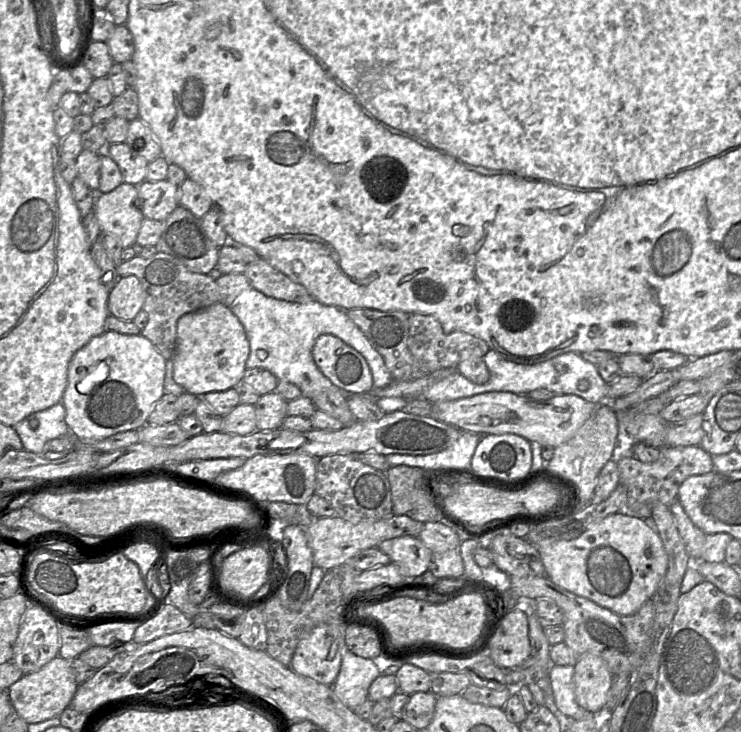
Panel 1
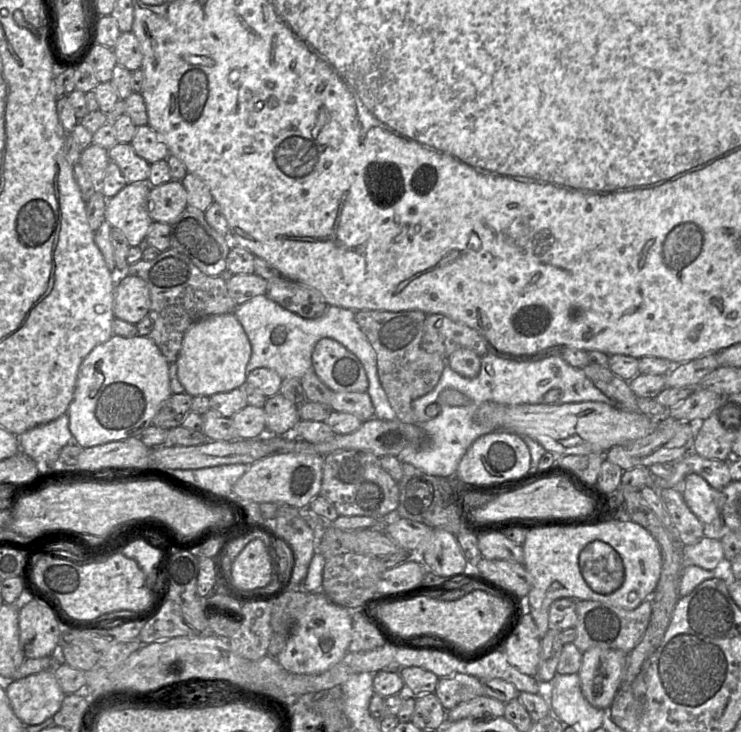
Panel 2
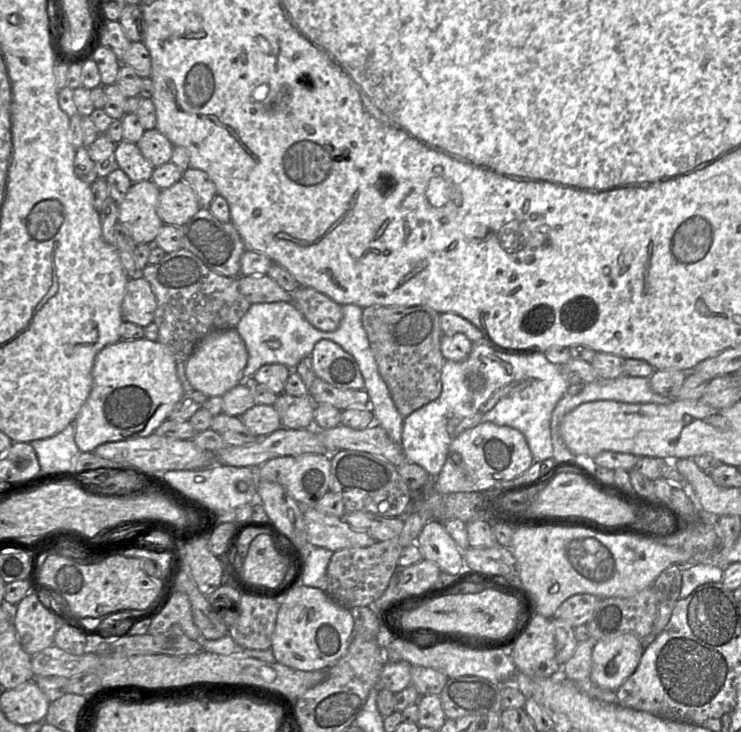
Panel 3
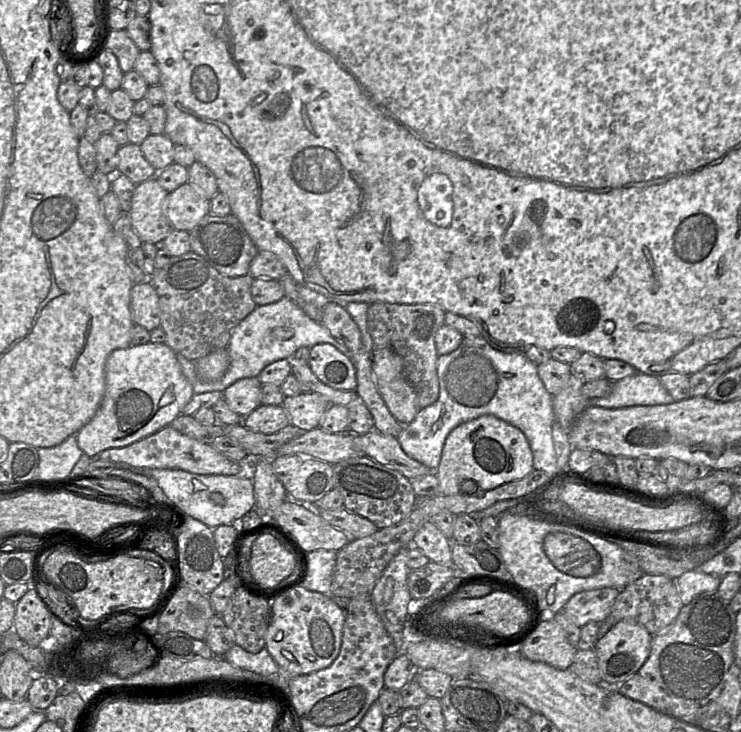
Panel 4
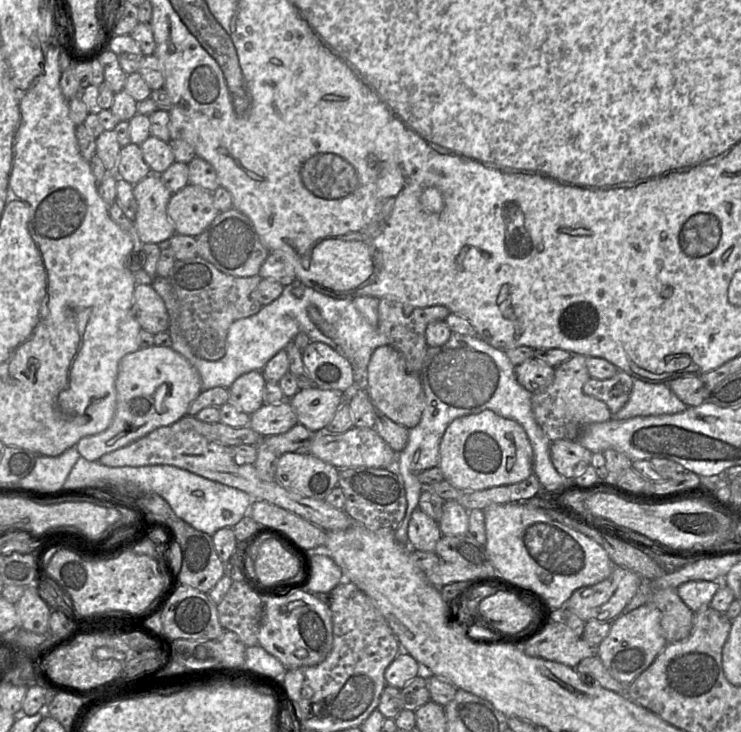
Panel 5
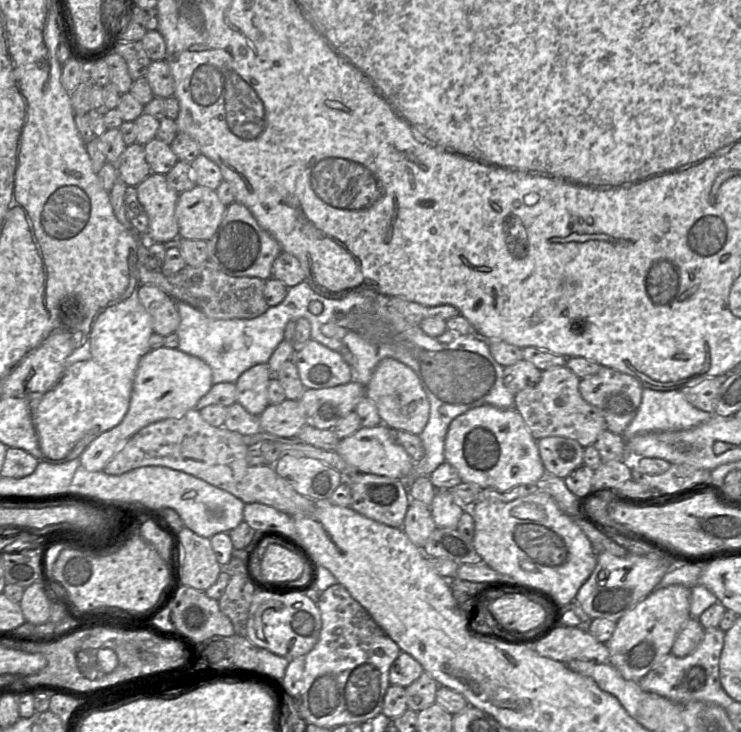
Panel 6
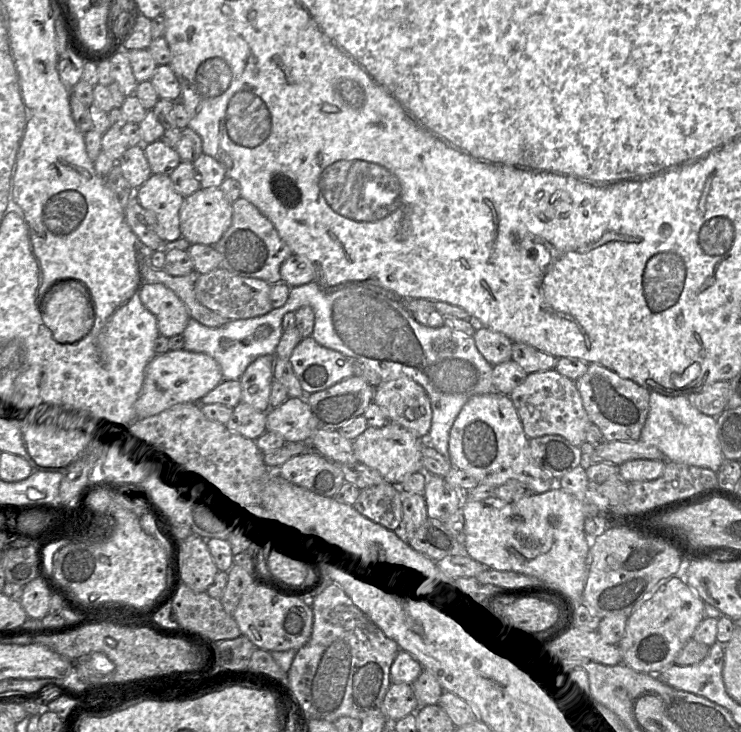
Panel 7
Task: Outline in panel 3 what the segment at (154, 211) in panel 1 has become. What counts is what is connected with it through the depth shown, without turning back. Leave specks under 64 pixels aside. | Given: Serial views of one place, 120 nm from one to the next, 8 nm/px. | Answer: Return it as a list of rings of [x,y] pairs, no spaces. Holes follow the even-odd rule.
[[[180,180],[162,189],[157,203],[157,214],[165,225],[180,227],[193,217],[201,208],[194,190]]]

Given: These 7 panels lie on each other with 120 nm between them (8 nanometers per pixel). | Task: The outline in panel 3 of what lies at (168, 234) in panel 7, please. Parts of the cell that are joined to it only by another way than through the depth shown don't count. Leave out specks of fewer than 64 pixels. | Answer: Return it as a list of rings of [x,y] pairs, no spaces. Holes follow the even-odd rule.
[[[151,180],[140,181],[131,185],[124,200],[118,204],[118,222],[127,227],[137,245],[154,241],[164,225],[156,211],[160,192]]]

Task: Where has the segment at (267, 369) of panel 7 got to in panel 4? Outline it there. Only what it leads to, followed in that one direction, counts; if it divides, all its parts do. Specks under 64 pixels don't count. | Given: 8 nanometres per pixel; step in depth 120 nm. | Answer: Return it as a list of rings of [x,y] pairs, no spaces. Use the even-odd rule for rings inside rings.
[[[258,377],[242,378],[223,391],[223,398],[232,411],[247,416],[262,404],[261,387]]]

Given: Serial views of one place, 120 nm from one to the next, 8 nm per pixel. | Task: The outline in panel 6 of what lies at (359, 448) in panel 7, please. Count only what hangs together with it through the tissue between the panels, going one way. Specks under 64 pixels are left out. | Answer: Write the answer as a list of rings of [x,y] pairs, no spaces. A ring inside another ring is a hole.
[[[385,424],[375,427],[361,427],[352,435],[339,440],[335,452],[360,473],[387,476],[395,479],[408,476],[414,465],[414,461],[404,448],[393,440],[391,428]]]

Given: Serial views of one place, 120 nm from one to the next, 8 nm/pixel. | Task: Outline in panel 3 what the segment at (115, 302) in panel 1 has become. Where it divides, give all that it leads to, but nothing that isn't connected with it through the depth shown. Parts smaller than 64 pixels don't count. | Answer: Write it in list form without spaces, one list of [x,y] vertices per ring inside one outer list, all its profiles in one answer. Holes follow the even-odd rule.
[[[140,274],[129,278],[121,306],[123,321],[144,328],[154,321],[156,308],[156,297],[149,282]]]

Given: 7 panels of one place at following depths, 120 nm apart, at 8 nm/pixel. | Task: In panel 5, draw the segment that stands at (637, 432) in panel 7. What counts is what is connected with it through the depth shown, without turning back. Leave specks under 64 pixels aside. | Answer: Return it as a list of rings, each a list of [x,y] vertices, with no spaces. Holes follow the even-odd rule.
[[[622,370],[611,378],[598,380],[590,378],[583,385],[585,395],[603,401],[612,417],[627,403],[633,388],[633,378]]]

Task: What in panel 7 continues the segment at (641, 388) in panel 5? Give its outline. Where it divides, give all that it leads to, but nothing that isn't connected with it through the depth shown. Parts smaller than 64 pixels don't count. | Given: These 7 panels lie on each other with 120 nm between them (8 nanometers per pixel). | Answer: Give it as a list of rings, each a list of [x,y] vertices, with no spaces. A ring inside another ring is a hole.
[[[649,394],[649,412],[639,441],[658,448],[665,460],[708,468],[718,473],[725,460],[718,439],[717,419],[701,413],[685,395]]]

